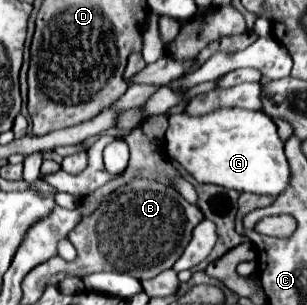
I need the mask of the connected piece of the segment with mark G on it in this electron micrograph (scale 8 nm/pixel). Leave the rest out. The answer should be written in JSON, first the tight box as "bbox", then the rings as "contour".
{"bbox":[165,108,291,196],"contour":[[[221,108],[201,118],[175,114],[169,118],[165,152],[181,162],[197,182],[205,184],[219,184],[239,192],[279,196],[291,182],[283,140],[277,134],[275,122],[263,112]]]}

